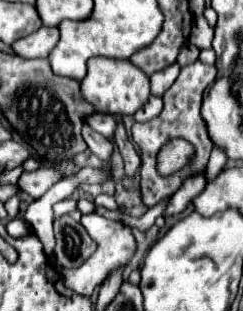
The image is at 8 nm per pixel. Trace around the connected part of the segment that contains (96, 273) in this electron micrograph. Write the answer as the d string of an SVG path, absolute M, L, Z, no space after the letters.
M87 213L81 217L81 223L83 227L87 229L87 233L97 241L97 251L77 269L63 269L61 275L63 275L63 281L67 287L71 287L73 291L81 291L83 295L91 295L93 289L97 285L101 285L101 281L119 265L127 265L129 259L133 257L135 253L135 239L133 239L133 233L127 225L119 223L119 221L111 221L111 219L105 219L97 213Z

